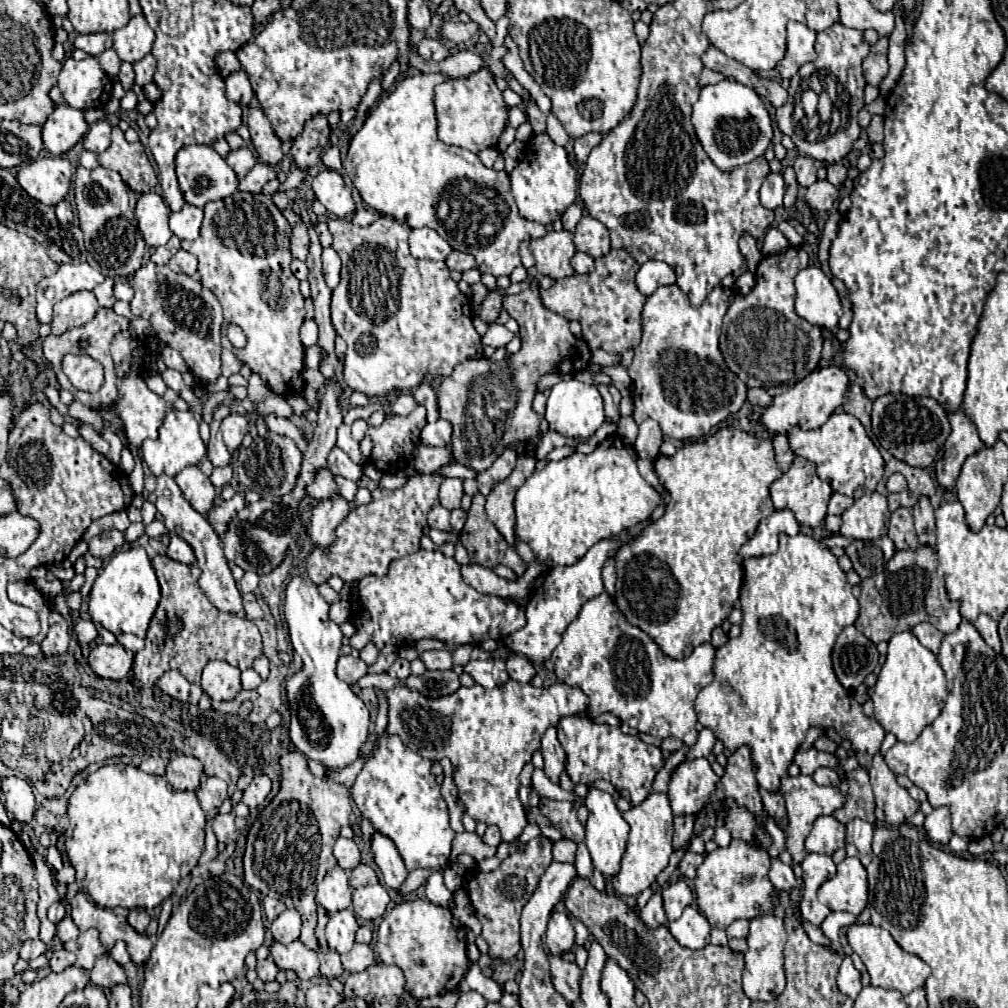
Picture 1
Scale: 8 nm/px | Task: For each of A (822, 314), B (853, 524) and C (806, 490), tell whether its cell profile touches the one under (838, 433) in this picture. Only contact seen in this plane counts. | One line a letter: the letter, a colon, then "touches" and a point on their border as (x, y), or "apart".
A: apart
B: touches (864, 494)
C: touches (816, 471)

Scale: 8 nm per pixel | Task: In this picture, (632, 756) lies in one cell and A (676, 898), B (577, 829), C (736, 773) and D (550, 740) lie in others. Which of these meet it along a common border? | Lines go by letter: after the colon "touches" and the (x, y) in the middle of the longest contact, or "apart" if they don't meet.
A: apart
B: apart
C: apart
D: touches (560, 741)

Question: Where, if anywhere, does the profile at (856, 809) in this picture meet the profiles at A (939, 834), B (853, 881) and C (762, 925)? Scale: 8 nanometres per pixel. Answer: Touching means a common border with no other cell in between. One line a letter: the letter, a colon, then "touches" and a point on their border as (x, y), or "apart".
A: apart
B: apart
C: apart

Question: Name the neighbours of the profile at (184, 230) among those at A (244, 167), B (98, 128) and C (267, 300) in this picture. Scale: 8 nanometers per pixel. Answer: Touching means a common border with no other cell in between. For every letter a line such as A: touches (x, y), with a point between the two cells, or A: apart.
A: apart
B: apart
C: touches (199, 230)

